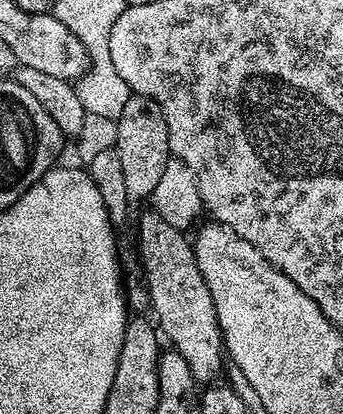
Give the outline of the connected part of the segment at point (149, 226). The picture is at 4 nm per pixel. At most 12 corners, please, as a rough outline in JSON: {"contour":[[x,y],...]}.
{"contour":[[153,209],[138,219],[150,307],[195,384],[224,371],[194,249]]}

